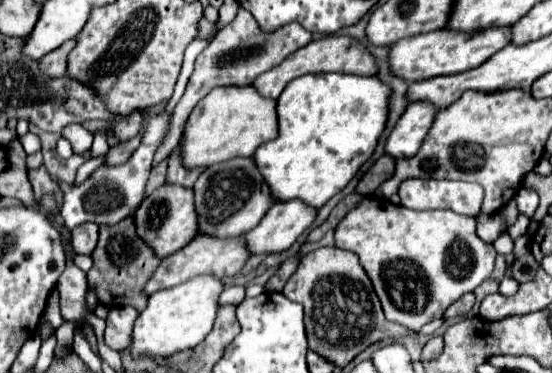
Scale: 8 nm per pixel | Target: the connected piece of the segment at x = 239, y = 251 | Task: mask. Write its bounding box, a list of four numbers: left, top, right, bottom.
[144,236,248,296]

